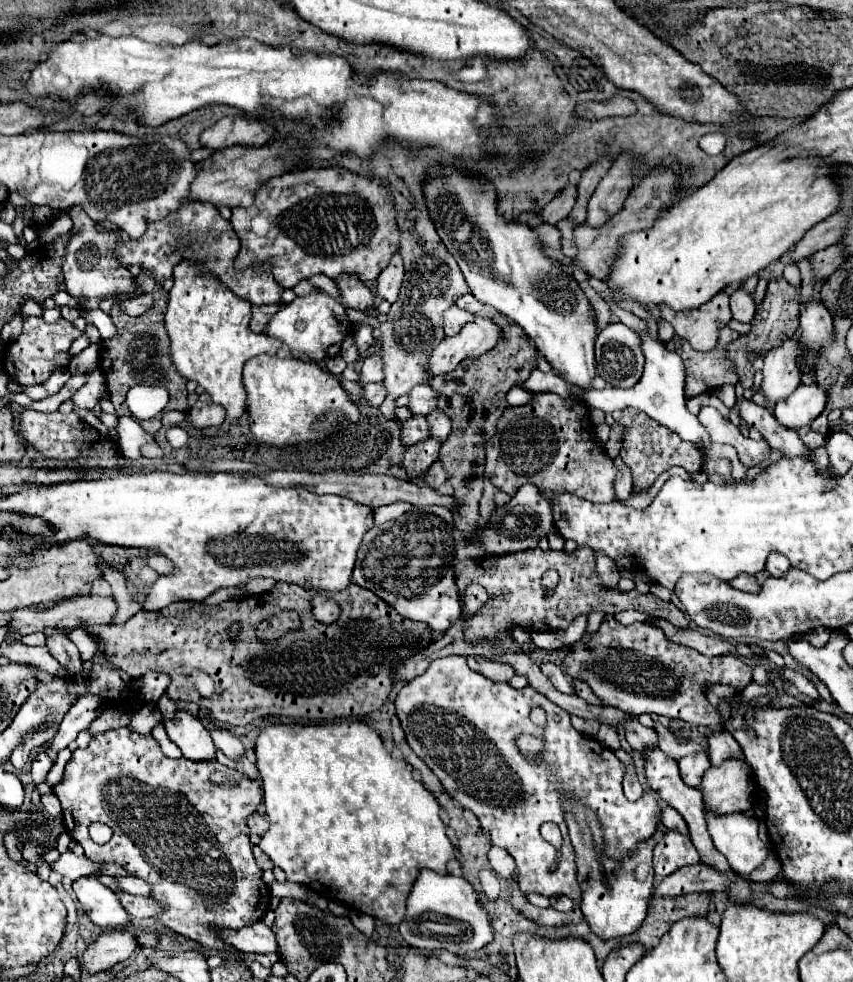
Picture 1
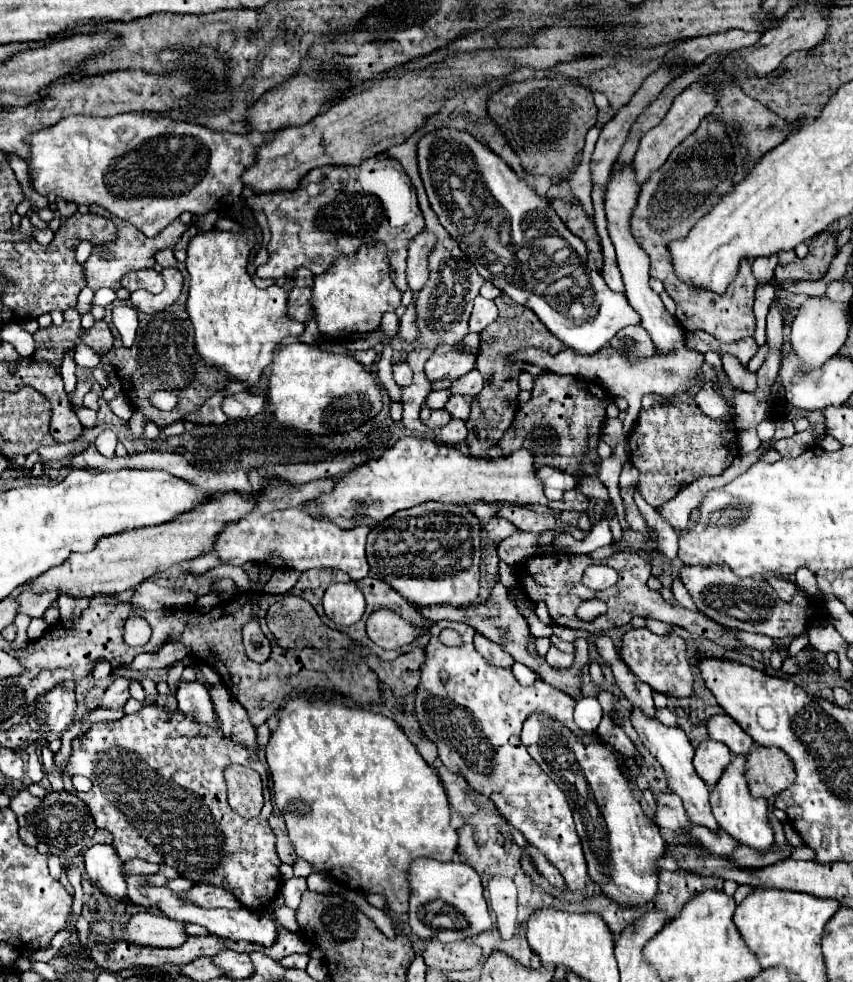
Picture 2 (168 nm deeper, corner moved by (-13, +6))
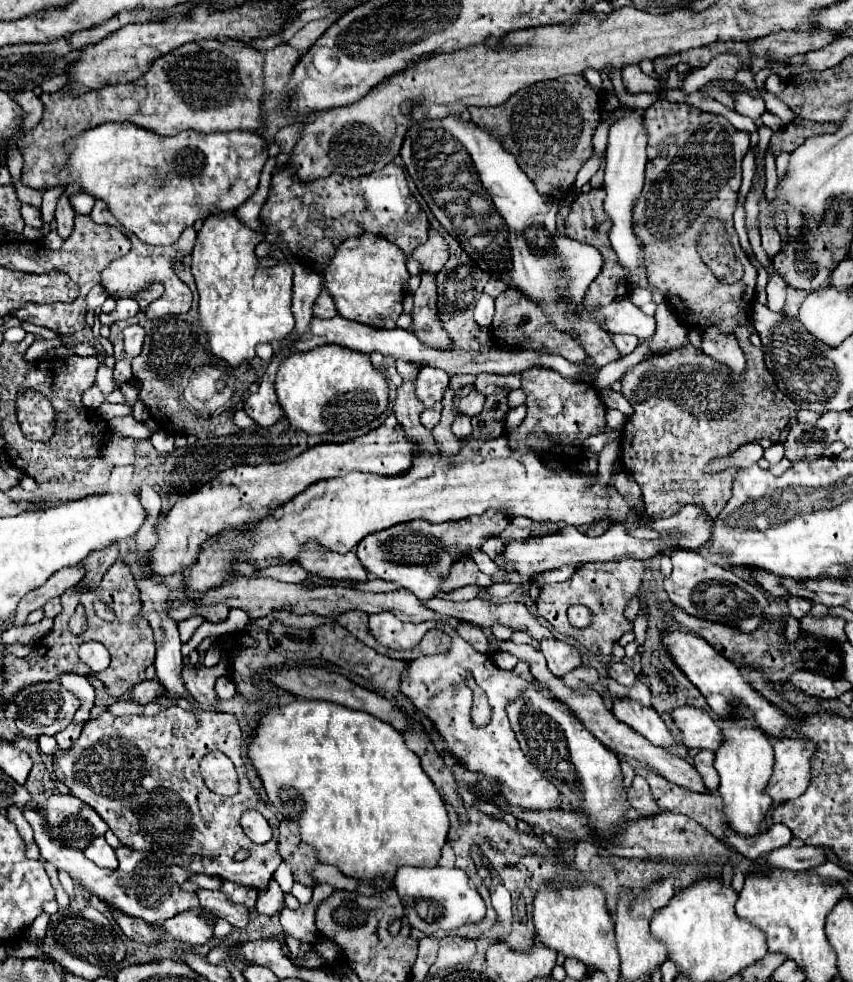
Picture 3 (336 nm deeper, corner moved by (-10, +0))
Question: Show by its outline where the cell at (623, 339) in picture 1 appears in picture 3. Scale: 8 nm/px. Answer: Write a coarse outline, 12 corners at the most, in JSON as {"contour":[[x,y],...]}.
{"contour":[[611,335],[621,355],[633,353],[639,339],[633,335]]}

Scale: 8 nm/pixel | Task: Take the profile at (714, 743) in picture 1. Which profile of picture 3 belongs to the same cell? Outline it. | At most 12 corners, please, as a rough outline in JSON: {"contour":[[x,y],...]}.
{"contour":[[705,711],[671,713],[687,749],[719,749],[721,729]]}

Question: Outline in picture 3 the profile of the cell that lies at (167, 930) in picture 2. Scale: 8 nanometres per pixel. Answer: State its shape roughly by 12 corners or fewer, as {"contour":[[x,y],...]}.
{"contour":[[205,909],[169,919],[169,937],[185,945],[213,939],[213,919]]}

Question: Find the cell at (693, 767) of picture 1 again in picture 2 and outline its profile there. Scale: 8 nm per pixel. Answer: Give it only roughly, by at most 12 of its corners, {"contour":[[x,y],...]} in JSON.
{"contour":[[708,739],[696,747],[694,769],[710,787],[732,755]]}

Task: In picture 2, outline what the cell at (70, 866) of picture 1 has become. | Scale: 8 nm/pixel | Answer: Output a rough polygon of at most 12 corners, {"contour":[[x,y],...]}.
{"contour":[[142,859],[122,863],[122,875],[152,875],[160,865]]}

